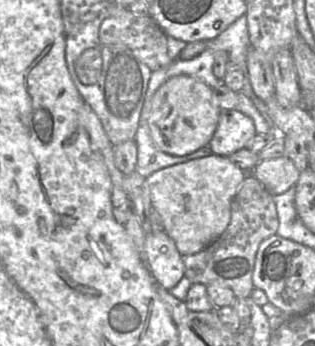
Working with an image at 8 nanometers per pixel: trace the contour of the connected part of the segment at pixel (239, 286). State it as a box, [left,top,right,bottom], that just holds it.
[183,176,279,298]

